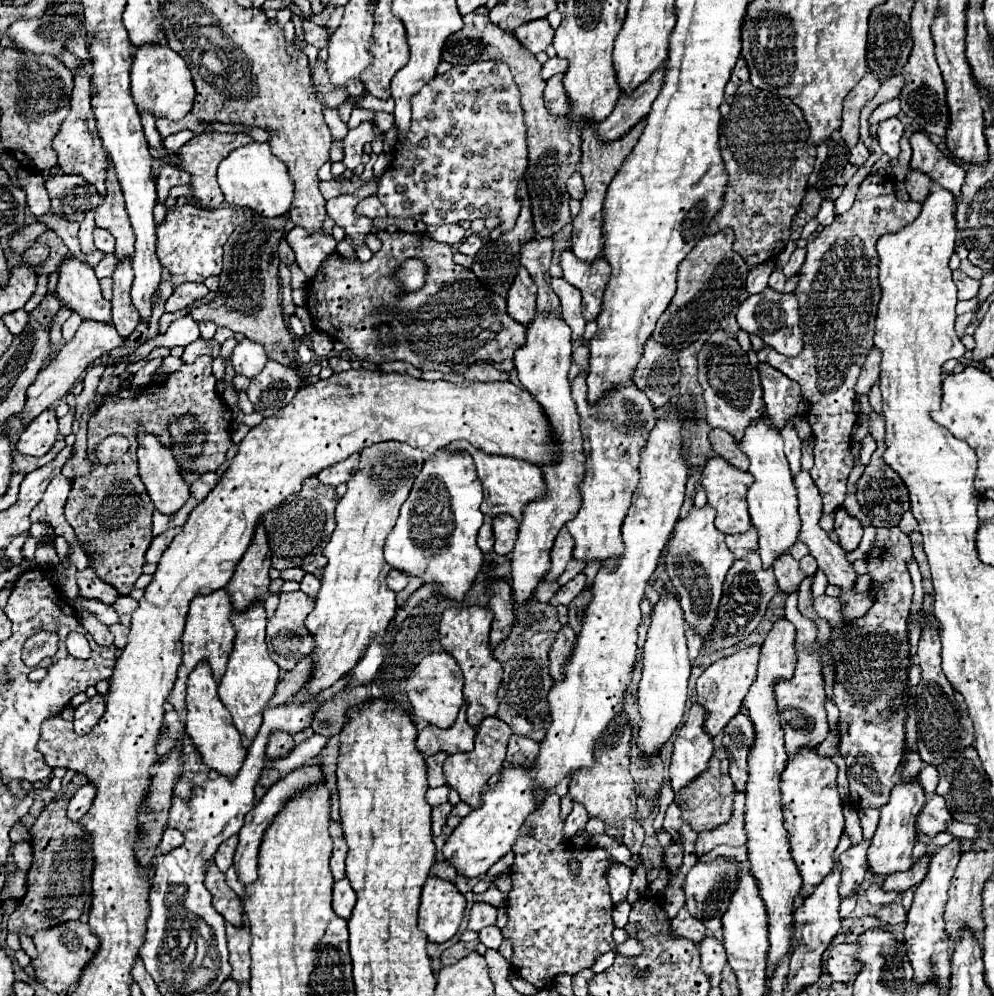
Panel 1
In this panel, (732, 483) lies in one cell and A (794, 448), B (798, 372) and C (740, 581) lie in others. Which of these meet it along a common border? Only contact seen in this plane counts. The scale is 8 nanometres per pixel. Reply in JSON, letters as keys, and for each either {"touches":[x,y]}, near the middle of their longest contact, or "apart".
{"A":"apart","B":"apart","C":"apart"}

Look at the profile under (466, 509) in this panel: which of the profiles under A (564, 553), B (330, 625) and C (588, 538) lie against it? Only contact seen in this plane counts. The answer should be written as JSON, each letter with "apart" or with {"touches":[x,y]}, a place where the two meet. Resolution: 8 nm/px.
{"A":"apart","B":{"touches":[399,513]},"C":"apart"}

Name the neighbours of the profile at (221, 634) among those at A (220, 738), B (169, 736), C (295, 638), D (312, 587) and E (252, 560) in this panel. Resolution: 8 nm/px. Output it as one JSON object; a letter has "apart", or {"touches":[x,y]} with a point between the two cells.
{"A":{"touches":[187,683]},"B":{"touches":[179,717]},"C":"apart","D":"apart","E":{"touches":[229,598]}}

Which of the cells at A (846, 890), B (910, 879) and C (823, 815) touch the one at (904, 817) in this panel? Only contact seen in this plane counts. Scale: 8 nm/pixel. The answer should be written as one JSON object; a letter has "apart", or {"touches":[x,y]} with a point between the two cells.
{"A":{"touches":[866,855]},"B":{"touches":[899,871]},"C":"apart"}

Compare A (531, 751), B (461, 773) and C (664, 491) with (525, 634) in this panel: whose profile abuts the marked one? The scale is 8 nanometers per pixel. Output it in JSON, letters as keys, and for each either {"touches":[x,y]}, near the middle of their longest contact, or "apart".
{"A":{"touches":[526,737]},"B":{"touches":[505,723]},"C":{"touches":[549,711]}}

